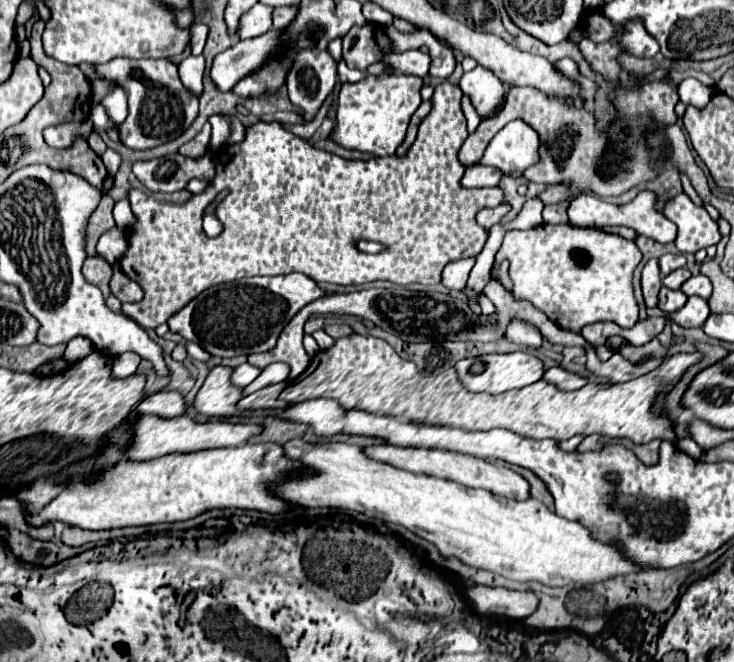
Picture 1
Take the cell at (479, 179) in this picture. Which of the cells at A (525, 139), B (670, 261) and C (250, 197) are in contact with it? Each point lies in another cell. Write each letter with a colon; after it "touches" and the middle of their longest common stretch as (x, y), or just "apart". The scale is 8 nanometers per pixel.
A: touches (492, 166)
B: apart
C: touches (473, 187)

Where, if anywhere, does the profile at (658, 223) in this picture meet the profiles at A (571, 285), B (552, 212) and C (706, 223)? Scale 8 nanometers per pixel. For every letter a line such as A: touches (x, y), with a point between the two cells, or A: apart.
A: touches (583, 226)
B: touches (567, 210)
C: touches (672, 222)

